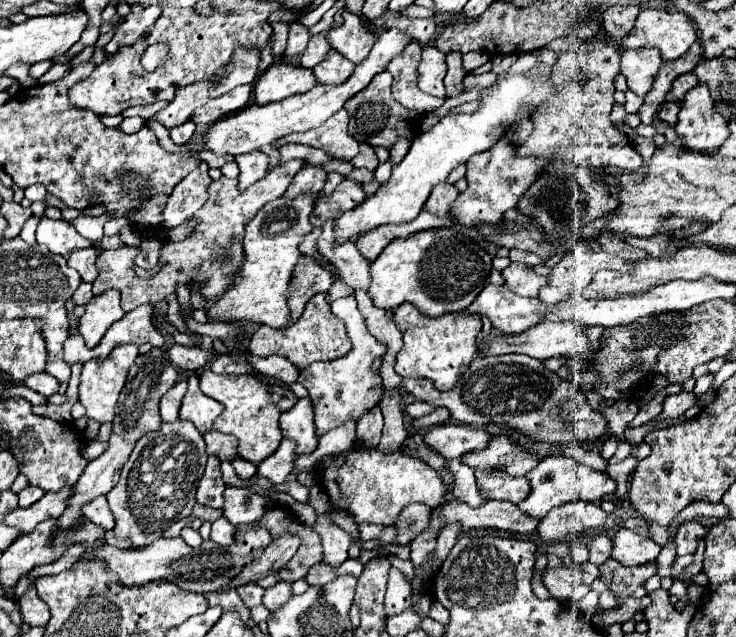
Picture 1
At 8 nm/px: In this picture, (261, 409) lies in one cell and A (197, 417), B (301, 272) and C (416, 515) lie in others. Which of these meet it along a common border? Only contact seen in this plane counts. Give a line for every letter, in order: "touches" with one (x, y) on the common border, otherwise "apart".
A: touches (211, 398)
B: apart
C: apart

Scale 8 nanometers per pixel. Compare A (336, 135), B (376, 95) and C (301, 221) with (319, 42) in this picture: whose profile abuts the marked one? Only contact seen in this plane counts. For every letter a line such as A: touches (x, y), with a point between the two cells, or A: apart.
A: apart
B: apart
C: apart

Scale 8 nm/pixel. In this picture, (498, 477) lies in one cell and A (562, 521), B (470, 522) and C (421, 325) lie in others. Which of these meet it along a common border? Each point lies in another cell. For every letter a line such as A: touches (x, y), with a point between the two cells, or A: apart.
A: apart
B: touches (504, 500)
C: apart

